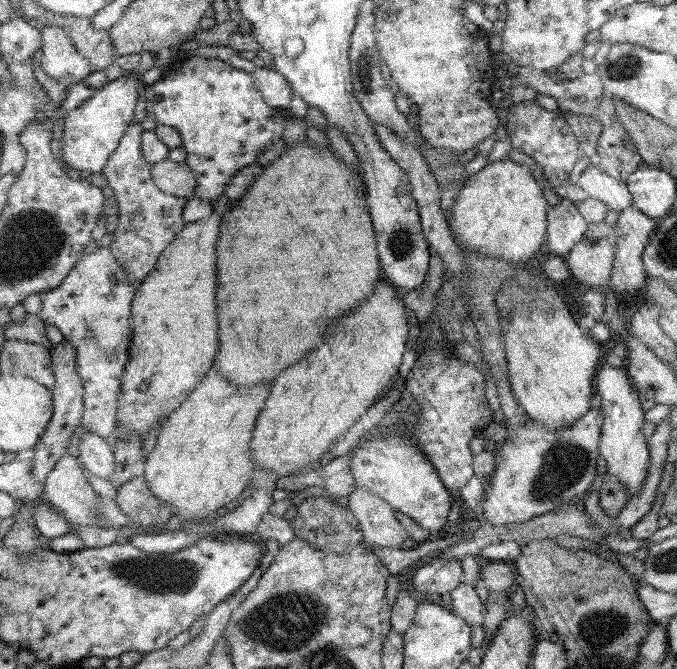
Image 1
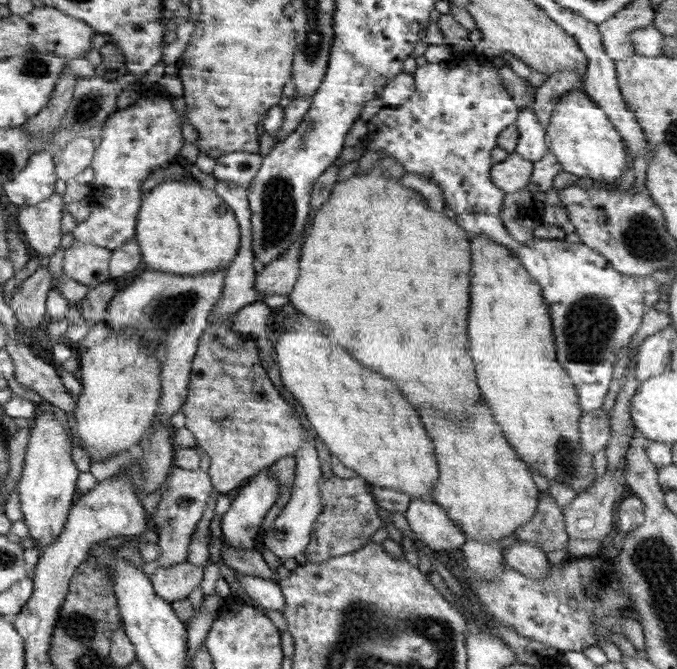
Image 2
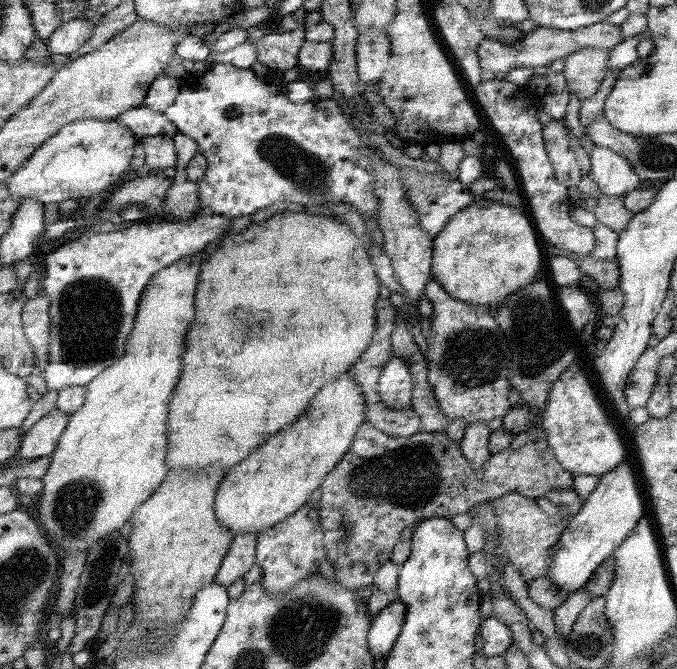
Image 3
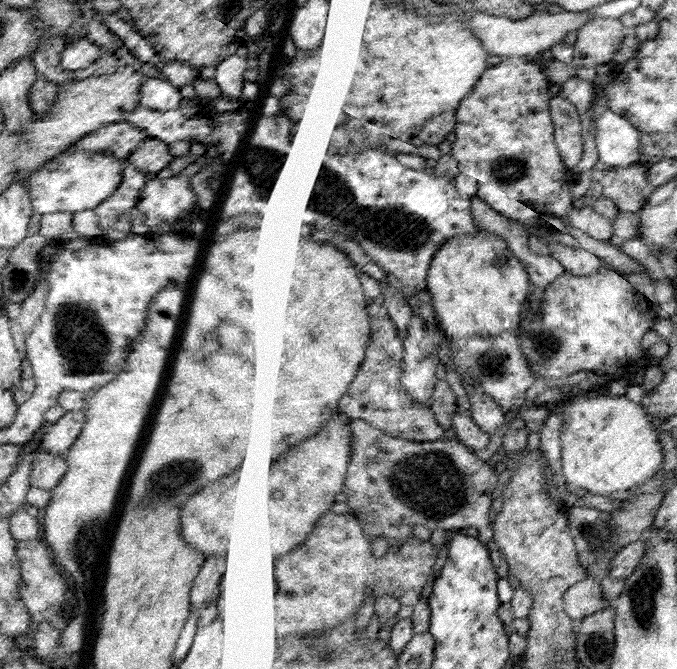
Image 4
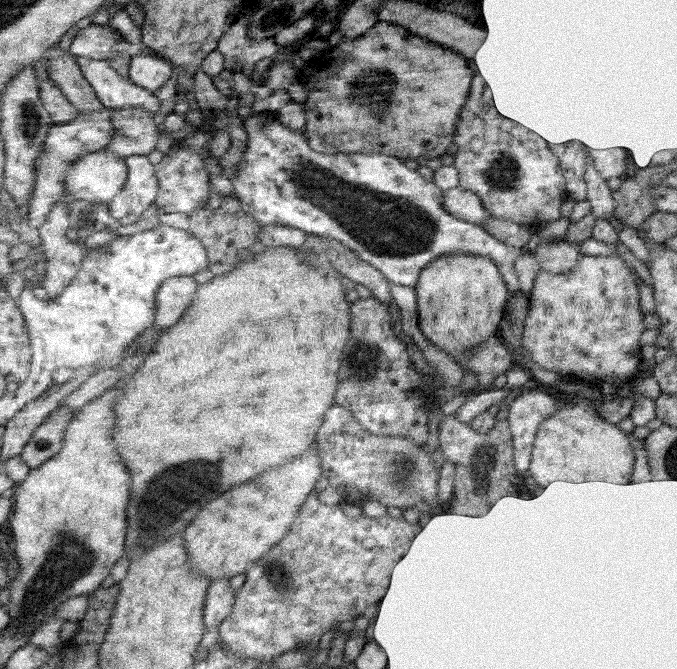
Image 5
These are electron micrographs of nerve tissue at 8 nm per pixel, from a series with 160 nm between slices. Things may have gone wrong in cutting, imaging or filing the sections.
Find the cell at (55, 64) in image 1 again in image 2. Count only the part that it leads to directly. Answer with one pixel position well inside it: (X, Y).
(613, 32)

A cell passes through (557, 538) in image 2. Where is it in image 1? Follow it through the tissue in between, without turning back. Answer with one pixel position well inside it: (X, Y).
(136, 499)

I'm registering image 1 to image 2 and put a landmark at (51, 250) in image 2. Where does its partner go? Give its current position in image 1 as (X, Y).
(625, 250)

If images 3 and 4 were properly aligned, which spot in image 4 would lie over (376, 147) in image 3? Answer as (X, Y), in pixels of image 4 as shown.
(374, 158)

